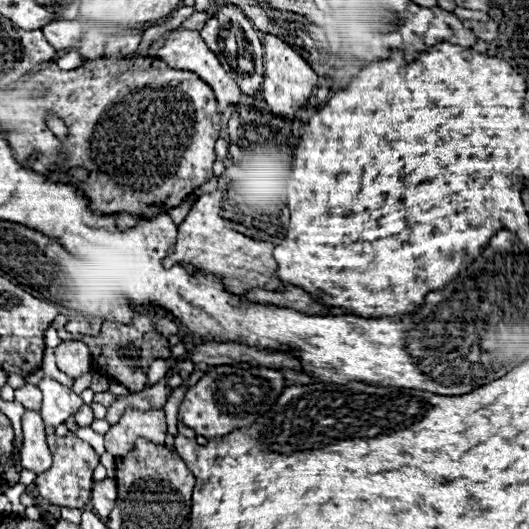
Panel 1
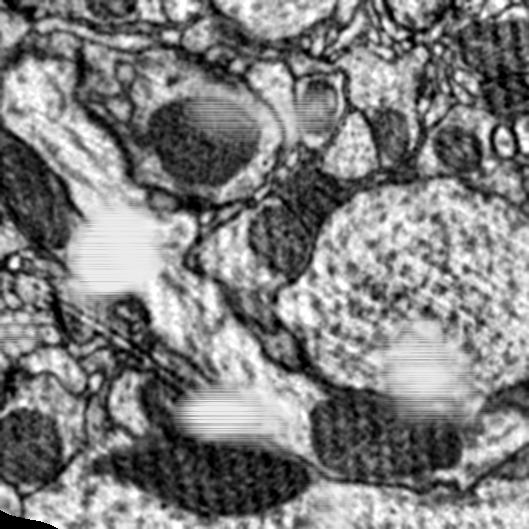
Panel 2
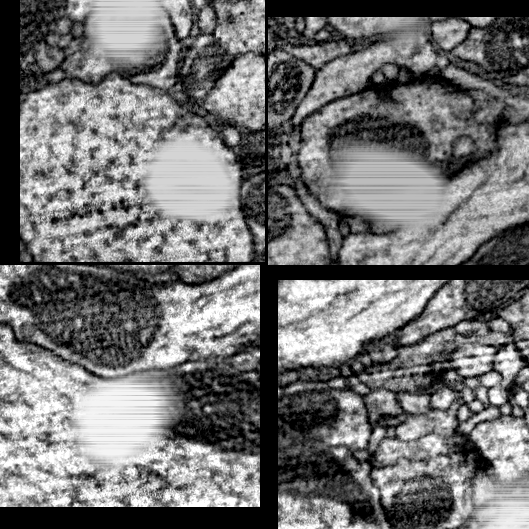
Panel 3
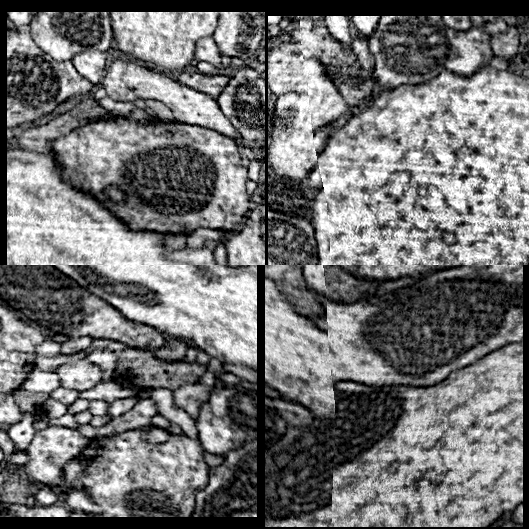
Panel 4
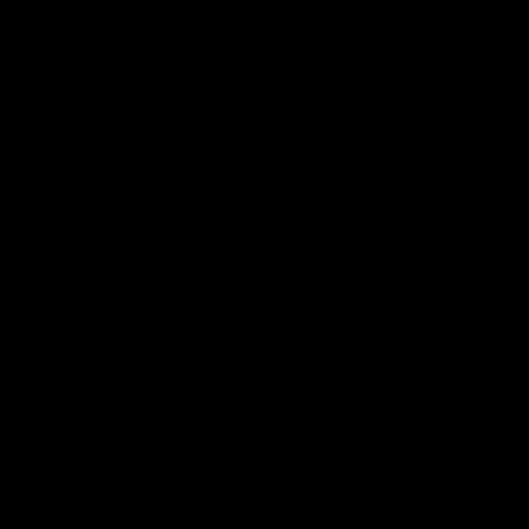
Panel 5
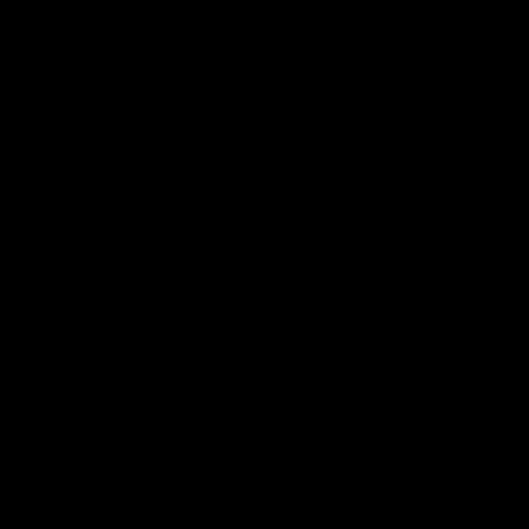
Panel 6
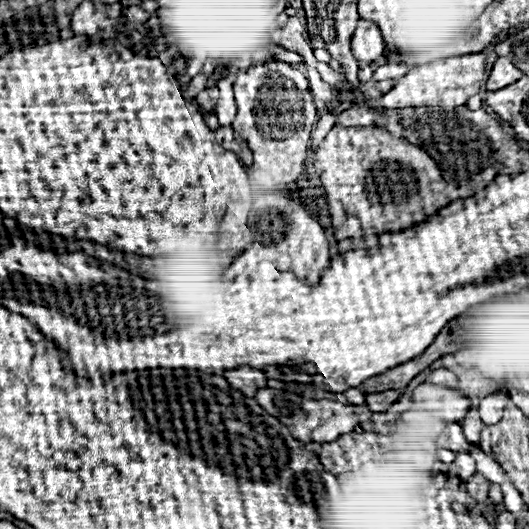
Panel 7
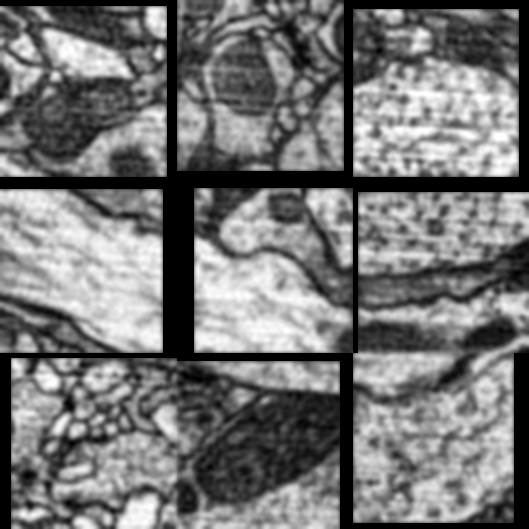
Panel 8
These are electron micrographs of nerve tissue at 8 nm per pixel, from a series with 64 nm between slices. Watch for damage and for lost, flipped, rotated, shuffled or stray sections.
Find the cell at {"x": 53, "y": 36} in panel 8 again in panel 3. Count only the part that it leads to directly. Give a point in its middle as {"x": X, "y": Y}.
{"x": 343, "y": 78}

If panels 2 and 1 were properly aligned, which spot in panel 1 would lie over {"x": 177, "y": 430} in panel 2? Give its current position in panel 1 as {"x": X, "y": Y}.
{"x": 253, "y": 405}

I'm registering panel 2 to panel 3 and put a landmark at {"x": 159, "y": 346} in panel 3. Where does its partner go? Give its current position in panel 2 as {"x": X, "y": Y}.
{"x": 297, "y": 433}

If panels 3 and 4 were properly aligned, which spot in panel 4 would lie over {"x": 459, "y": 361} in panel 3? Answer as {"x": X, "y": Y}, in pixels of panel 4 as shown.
{"x": 92, "y": 374}

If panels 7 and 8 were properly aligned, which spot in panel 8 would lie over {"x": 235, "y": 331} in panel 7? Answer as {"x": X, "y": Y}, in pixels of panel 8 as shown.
{"x": 288, "y": 348}

